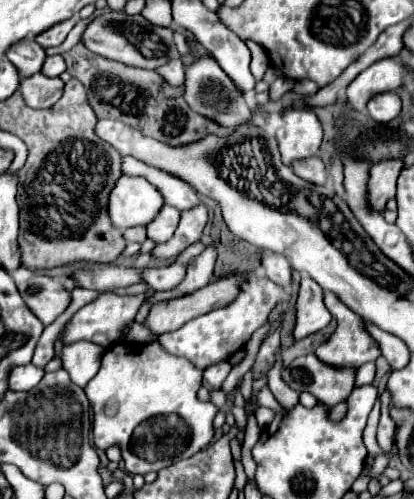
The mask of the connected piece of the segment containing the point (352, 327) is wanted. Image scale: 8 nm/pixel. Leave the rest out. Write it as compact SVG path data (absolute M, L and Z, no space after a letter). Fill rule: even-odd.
M332 291L324 293L324 303L328 307L328 311L334 315L334 319L338 321L338 327L332 333L332 337L314 351L314 355L322 363L332 365L332 367L354 367L354 369L358 369L360 365L364 365L368 361L376 361L380 357L380 349L376 347L376 341L364 331L362 319L354 311L350 311L348 305L340 303L340 299L336 295L332 295Z

